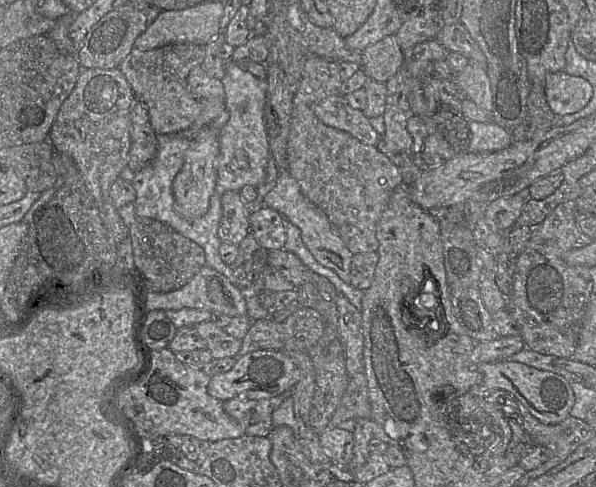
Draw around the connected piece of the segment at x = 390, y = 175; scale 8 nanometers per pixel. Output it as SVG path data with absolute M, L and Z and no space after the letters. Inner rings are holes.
M309 55L305 61L299 87L293 99L287 144L287 169L298 182L303 195L327 215L352 254L377 252L377 223L393 192L404 186L403 180L396 165L376 146L363 144L347 132L325 125L315 115L314 105L318 101L340 95L342 81L338 63L317 55Z

